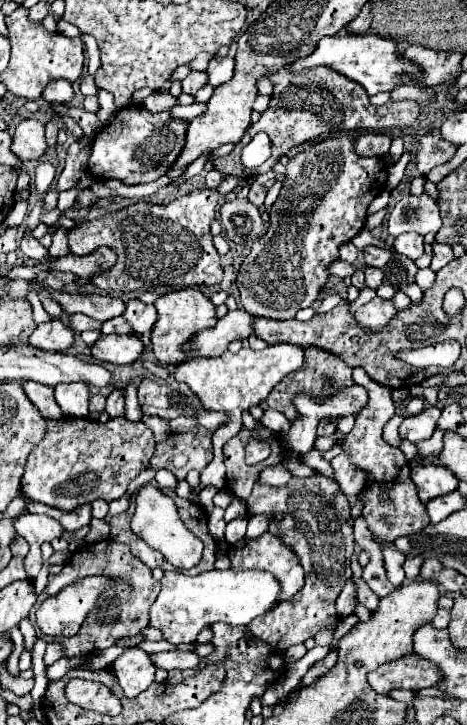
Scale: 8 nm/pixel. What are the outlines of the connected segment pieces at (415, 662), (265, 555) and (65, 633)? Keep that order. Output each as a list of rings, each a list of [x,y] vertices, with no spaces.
[[[411,654],[405,658],[399,658],[391,664],[383,664],[375,672],[367,676],[371,688],[377,694],[387,694],[395,688],[401,690],[419,690],[419,688],[429,688],[439,680],[441,672],[435,664]]]
[[[265,532],[263,536],[259,536],[257,540],[241,540],[239,544],[229,548],[229,560],[231,560],[231,570],[265,570],[275,574],[275,578],[281,584],[281,592],[279,592],[279,600],[289,600],[291,596],[295,596],[301,588],[303,588],[303,568],[299,564],[299,558],[285,546],[281,544],[275,536],[271,536],[269,532]]]
[[[87,576],[77,584],[63,588],[57,596],[51,596],[42,603],[36,612],[36,625],[50,636],[69,637],[77,634],[81,628],[81,620],[85,620],[87,612],[95,608],[95,600],[99,600],[99,596],[103,596],[103,592],[109,592],[113,586],[115,582],[109,576]]]

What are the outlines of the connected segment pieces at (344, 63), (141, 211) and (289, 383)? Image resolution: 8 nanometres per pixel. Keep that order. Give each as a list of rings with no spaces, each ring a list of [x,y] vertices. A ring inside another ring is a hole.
[[[341,34],[341,36],[325,36],[319,40],[317,48],[311,52],[311,56],[295,60],[295,64],[289,64],[287,70],[291,72],[303,72],[317,66],[327,66],[349,80],[361,84],[369,96],[377,92],[391,92],[401,82],[401,74],[417,74],[417,68],[403,60],[397,52],[397,46],[393,40],[375,36],[375,34]]]
[[[225,176],[217,188],[193,190],[169,204],[135,202],[123,210],[105,214],[95,220],[81,222],[67,232],[69,250],[73,254],[91,254],[99,246],[109,246],[117,252],[117,264],[93,278],[93,284],[101,292],[147,292],[155,286],[185,288],[185,286],[213,286],[223,280],[223,268],[219,264],[219,252],[213,246],[209,232],[215,220],[215,208],[237,186],[245,186],[247,180]]]
[[[307,346],[305,348],[305,362],[303,362],[303,366],[299,368],[299,370],[295,370],[295,372],[291,372],[291,374],[287,374],[273,390],[271,390],[271,394],[259,404],[263,410],[279,410],[279,412],[283,412],[289,420],[293,420],[295,418],[295,408],[291,406],[291,396],[295,394],[295,392],[311,392],[313,396],[321,396],[321,398],[325,398],[325,396],[331,396],[333,392],[337,392],[337,390],[341,390],[341,388],[345,388],[345,386],[353,386],[355,382],[353,382],[353,378],[351,378],[351,368],[343,362],[343,360],[339,360],[339,356],[335,356],[335,354],[331,354],[331,352],[325,352],[325,350],[321,350],[321,348],[315,348],[315,346]]]

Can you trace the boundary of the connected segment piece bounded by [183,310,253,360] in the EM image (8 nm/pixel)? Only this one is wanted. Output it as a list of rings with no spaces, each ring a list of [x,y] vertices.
[[[243,310],[227,312],[213,328],[207,328],[195,336],[187,344],[183,344],[183,354],[187,360],[193,358],[217,358],[221,356],[229,342],[243,340],[253,334],[253,318]]]

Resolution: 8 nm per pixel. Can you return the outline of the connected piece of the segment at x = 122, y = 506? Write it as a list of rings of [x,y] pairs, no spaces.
[[[125,493],[121,498],[109,502],[109,511],[104,521],[109,523],[111,518],[121,512],[124,512],[129,507],[130,496]]]

